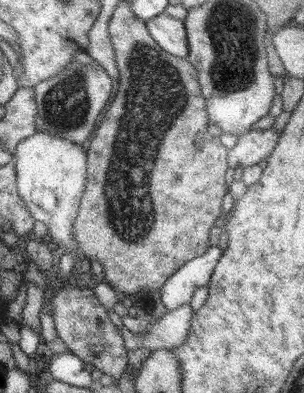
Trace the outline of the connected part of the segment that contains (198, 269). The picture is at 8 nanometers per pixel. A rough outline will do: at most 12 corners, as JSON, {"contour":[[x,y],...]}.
{"contour":[[211,246],[186,262],[160,290],[166,310],[189,304],[209,284],[222,253]]}

